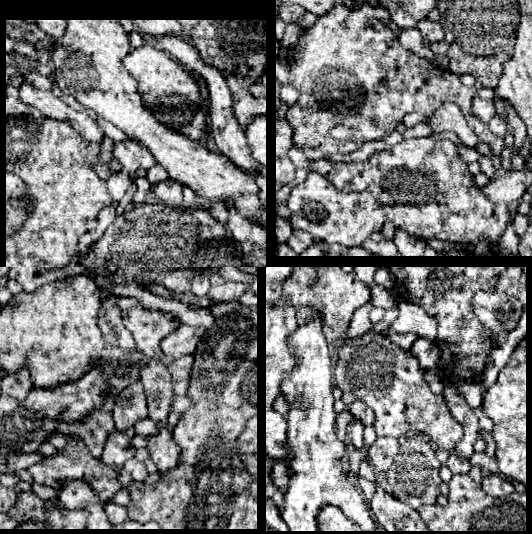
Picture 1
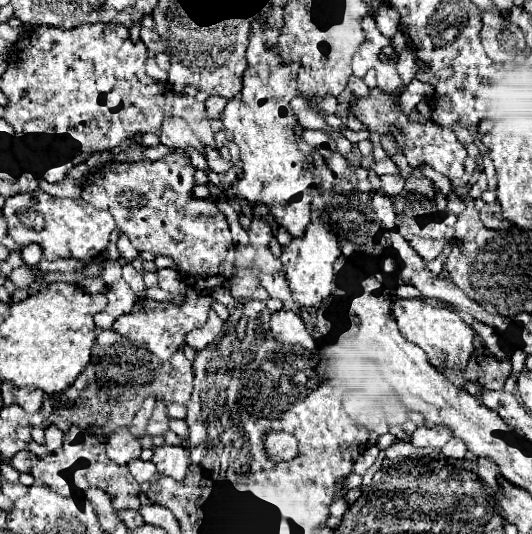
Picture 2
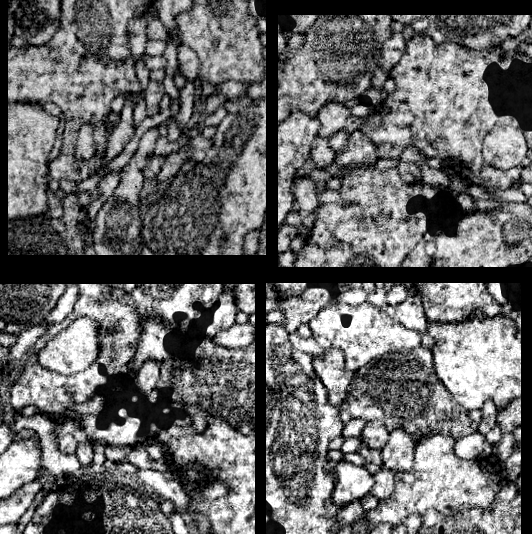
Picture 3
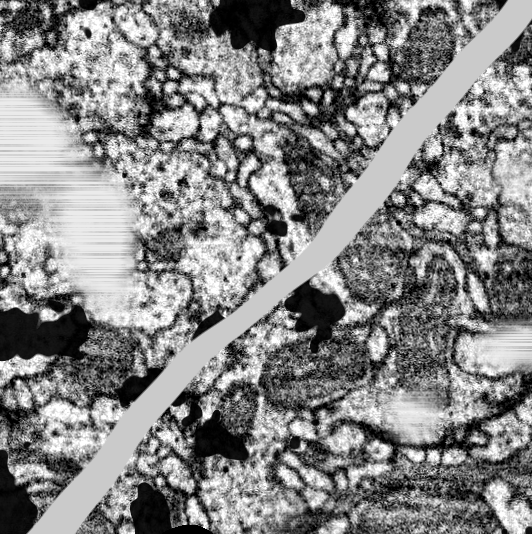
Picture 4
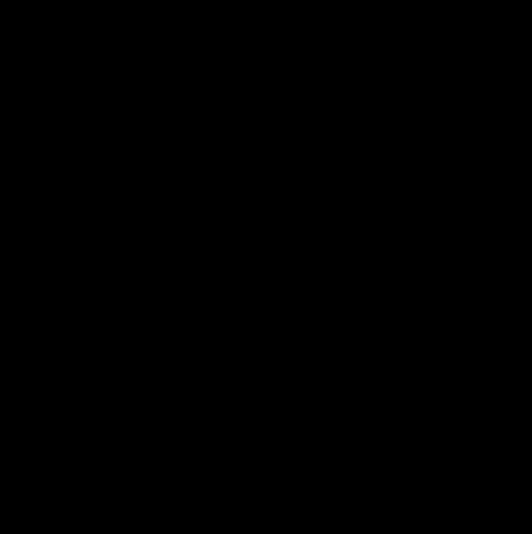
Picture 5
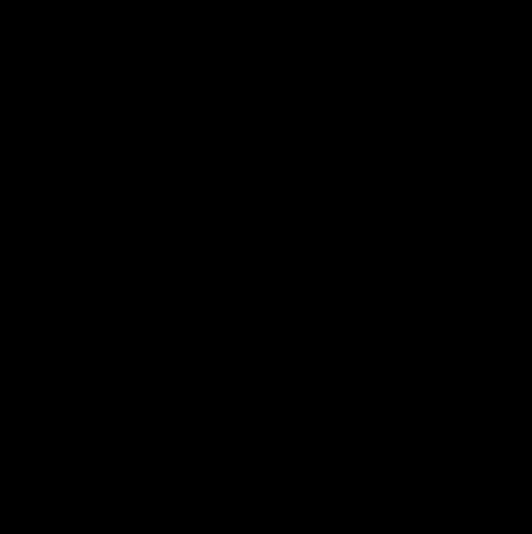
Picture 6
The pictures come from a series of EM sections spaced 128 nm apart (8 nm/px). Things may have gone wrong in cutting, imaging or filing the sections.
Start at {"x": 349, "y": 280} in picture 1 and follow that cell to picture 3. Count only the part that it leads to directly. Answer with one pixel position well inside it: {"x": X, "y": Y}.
{"x": 218, "y": 28}

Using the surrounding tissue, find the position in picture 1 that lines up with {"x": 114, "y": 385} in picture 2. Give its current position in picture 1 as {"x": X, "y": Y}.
{"x": 105, "y": 380}

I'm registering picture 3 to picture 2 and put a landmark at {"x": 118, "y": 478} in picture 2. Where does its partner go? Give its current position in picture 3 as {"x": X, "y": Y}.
{"x": 402, "y": 494}

